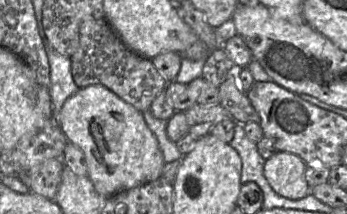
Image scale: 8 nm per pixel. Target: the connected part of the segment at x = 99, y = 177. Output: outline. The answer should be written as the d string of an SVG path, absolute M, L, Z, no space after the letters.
M103 85L79 88L54 118L68 142L78 146L85 154L88 177L100 195L108 198L161 177L165 161L143 113Z

